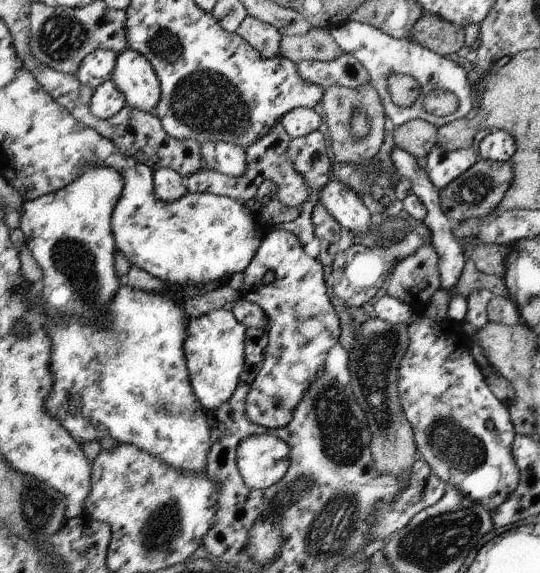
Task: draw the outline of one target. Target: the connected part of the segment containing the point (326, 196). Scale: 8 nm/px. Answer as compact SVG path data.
M335 178L320 189L318 197L319 202L330 212L330 215L336 219L342 228L354 231L357 238L368 233L368 227L372 224L370 211L362 202L359 193L356 193L349 185L343 184Z

